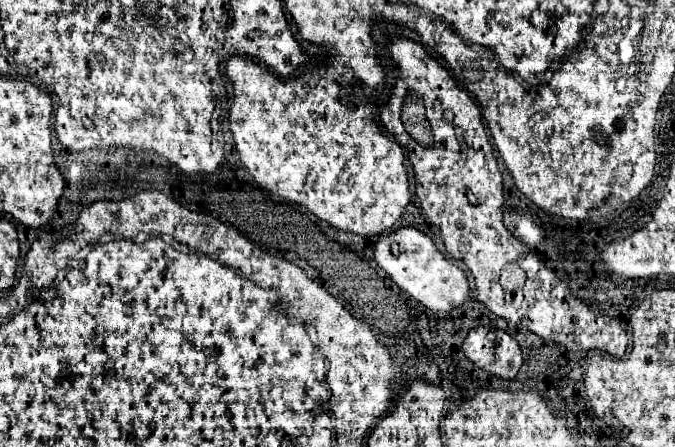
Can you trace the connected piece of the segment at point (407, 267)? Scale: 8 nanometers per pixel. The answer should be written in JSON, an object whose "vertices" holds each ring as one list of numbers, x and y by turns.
{"vertices":[[400,227,374,243,374,261,392,277,392,281,408,289,408,295,432,311,452,311,468,297,468,279,462,269,444,259,430,237,414,227]]}

